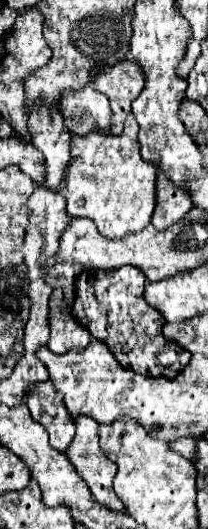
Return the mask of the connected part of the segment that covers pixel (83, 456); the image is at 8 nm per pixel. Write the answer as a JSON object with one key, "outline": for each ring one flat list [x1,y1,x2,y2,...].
{"outline":[[75,417,73,421,77,433,65,451,67,457,77,467,79,475,87,481,95,501,113,511,125,511,123,503,113,493,113,477,117,473,117,465,109,461,99,447,97,421,91,417]]}

